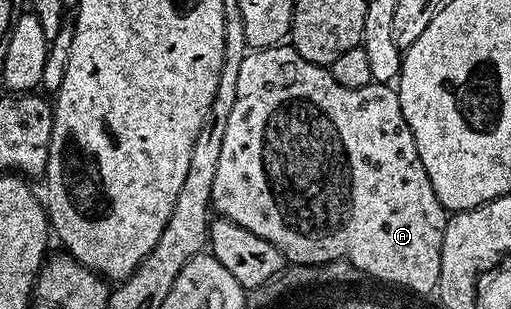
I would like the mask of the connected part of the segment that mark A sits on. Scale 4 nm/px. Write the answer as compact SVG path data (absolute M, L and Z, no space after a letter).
M281 43L279 45L271 45L265 49L252 49L245 53L242 59L242 67L238 67L238 92L234 95L234 107L230 107L230 119L226 123L226 135L222 135L222 151L218 158L218 171L214 174L214 187L212 188L212 202L210 205L215 212L216 209L220 212L217 214L223 220L233 221L244 227L246 231L250 231L254 235L274 243L280 248L281 254L286 255L289 262L297 265L324 265L332 261L349 261L365 278L377 277L378 280L385 281L388 285L401 285L402 288L409 289L412 293L428 293L431 289L433 292L439 286L440 272L442 271L442 239L448 226L450 213L449 210L444 208L443 203L438 199L438 195L434 195L434 187L430 183L430 175L426 175L426 167L422 167L422 159L418 155L418 147L414 143L414 135L406 123L406 115L402 115L402 103L400 102L399 92L388 83L373 83L366 87L358 87L357 89L342 87L342 83L338 83L334 79L331 68L315 65L306 59L302 59L302 55L298 55L298 51L292 48L291 44Z

